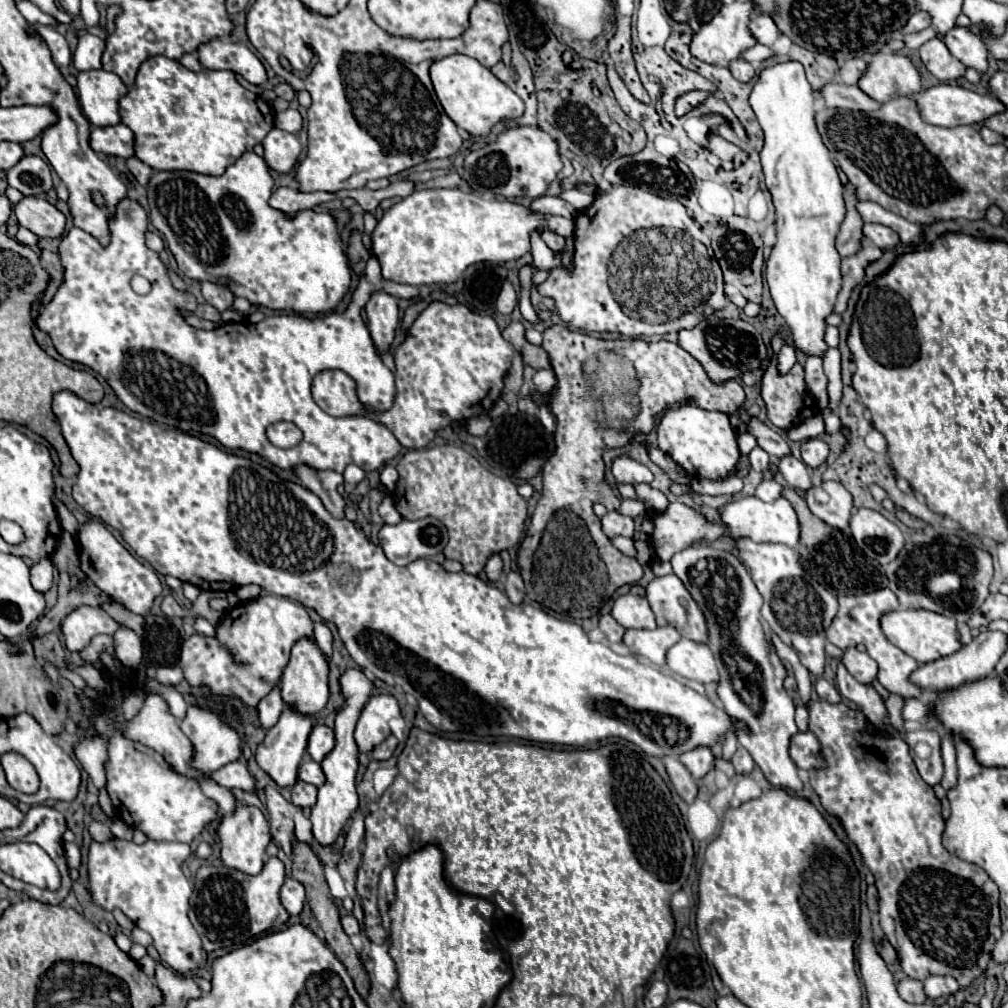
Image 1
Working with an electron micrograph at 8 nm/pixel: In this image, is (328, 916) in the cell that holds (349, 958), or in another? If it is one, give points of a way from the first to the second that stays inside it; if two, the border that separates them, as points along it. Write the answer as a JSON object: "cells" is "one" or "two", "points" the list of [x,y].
{"cells":"one","points":[[340,936]]}

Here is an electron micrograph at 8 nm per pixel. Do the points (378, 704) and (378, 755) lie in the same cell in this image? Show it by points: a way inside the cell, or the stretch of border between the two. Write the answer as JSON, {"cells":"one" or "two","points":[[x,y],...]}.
{"cells":"two","points":[[369,754],[371,753],[375,745],[380,745],[383,741],[385,741],[385,739],[387,739],[387,737],[389,737],[389,735],[392,735]]}

